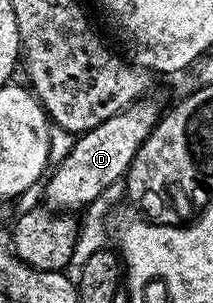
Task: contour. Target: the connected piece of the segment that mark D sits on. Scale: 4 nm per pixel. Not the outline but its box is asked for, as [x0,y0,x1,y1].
[44,100,160,212]

